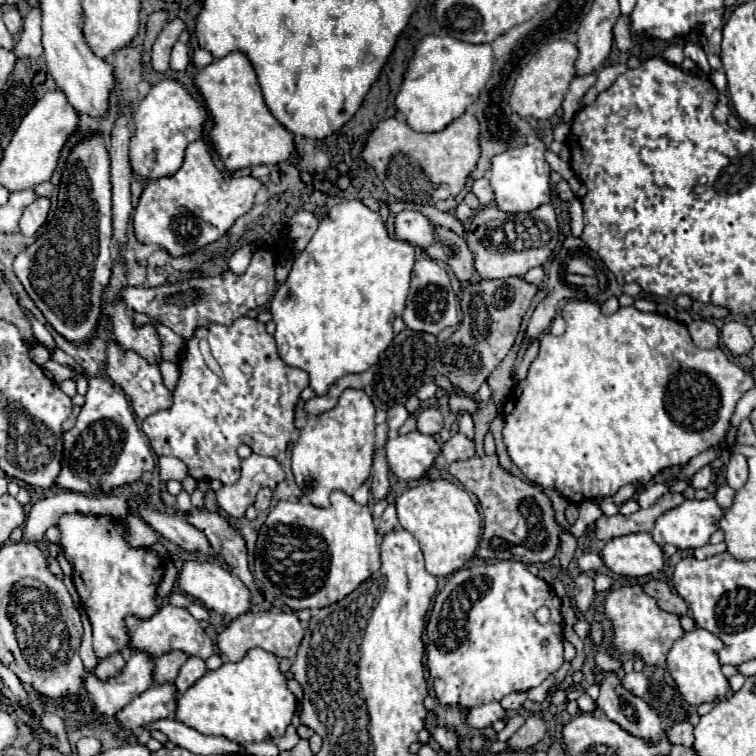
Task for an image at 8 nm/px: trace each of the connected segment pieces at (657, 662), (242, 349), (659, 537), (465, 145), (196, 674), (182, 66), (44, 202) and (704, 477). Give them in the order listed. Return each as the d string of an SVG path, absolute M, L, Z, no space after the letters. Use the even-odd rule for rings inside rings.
M639 585L631 587L615 587L607 593L605 599L605 613L615 625L615 639L613 645L621 653L637 653L647 665L663 667L667 661L667 653L671 651L673 643L683 637L683 629L679 623L679 617L675 613L661 611L649 595Z
M241 317L231 325L217 325L209 323L205 327L199 327L191 339L183 339L185 355L179 363L181 375L177 381L177 387L173 391L173 405L165 411L157 411L155 415L149 415L141 429L149 437L151 449L157 455L171 455L181 459L189 467L189 475L193 479L219 479L221 483L237 483L241 475L241 459L237 457L239 445L249 445L253 453L277 457L281 451L287 449L287 445L293 441L297 427L295 427L295 407L301 399L301 391L309 387L309 375L303 369L289 367L283 363L283 359L277 353L275 337L267 333L265 323L249 317ZM199 337L209 341L209 349L213 359L219 365L219 373L211 371L205 363L201 351L199 351Z
M713 497L705 501L685 501L683 505L663 513L653 529L653 539L659 545L675 545L679 549L697 549L703 547L711 533L719 529L719 521L725 511L717 505Z
M467 111L455 119L455 123L437 133L417 133L399 117L381 121L369 135L361 159L375 169L387 193L397 201L435 205L437 201L455 199L467 187L467 179L475 171L479 155L479 121Z
M189 657L187 663L181 667L181 673L179 677L175 679L175 687L177 691L183 695L195 681L199 681L203 675L205 675L207 667L205 667L205 661L199 659L199 657Z
M175 43L173 45L173 51L171 51L171 69L175 71L185 71L187 65L189 65L189 47L183 45L183 43Z
M39 197L35 199L25 211L23 211L23 217L21 217L21 223L19 223L19 229L23 235L35 235L37 229L45 223L47 215L49 215L49 209L51 209L51 199L49 197Z
M705 465L699 473L695 473L695 477L691 479L691 485L693 485L693 489L703 489L703 487L709 487L713 483L713 479L711 479L711 469L709 469L709 465Z

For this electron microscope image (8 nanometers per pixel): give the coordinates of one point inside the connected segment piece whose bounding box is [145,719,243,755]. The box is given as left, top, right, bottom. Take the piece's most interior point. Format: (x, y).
(184, 736)

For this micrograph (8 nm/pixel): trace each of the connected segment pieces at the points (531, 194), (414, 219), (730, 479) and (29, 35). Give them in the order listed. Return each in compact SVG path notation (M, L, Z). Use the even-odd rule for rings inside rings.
M533 141L525 147L505 151L503 155L495 155L491 161L491 187L495 191L495 203L505 213L529 213L551 201L549 189L549 165L545 161L545 145L543 141Z
M401 211L395 221L395 235L417 247L431 247L437 243L435 223L419 211Z
M733 453L731 459L729 459L729 463L725 465L725 481L727 481L727 485L729 485L731 489L739 491L739 489L745 485L747 475L749 475L749 471L747 471L747 461L743 459L743 455L735 455L735 453Z
M35 5L27 13L19 43L15 45L13 51L21 59L25 59L25 57L41 57L43 55L43 45L41 45L41 7L39 5Z

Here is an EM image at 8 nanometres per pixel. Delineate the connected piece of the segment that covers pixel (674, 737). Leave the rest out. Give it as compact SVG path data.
M683 721L683 723L673 725L671 731L669 731L671 743L681 743L681 745L685 745L685 747L693 747L693 741L695 741L693 729L695 729L695 727L693 727L689 721Z

